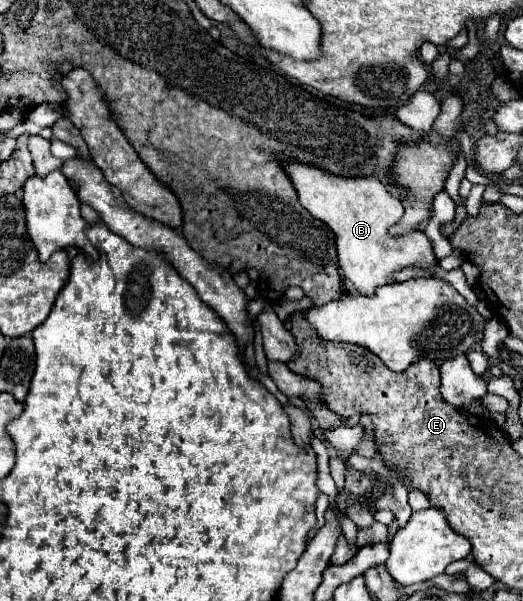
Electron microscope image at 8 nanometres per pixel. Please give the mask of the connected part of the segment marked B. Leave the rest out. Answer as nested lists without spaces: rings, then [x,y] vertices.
[[[282,153],[274,155],[276,161],[284,167],[284,171],[288,173],[288,179],[292,181],[300,205],[316,219],[320,219],[322,223],[326,223],[334,237],[336,237],[336,253],[338,253],[338,265],[340,265],[340,277],[358,293],[362,295],[372,295],[376,287],[386,285],[388,283],[388,275],[396,269],[408,267],[408,265],[422,265],[428,267],[434,263],[434,251],[432,251],[432,243],[428,241],[428,237],[422,231],[412,231],[408,235],[402,237],[392,237],[388,235],[388,227],[398,223],[400,217],[404,215],[404,207],[398,201],[398,197],[392,197],[392,193],[386,189],[386,185],[382,185],[380,179],[376,177],[336,177],[332,173],[328,173],[326,169],[320,169],[316,165],[308,165],[296,159],[288,159]]]

